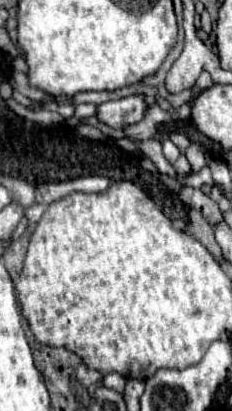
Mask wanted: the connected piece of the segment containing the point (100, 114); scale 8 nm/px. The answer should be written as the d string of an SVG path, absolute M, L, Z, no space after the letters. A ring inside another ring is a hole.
M125 96L97 106L97 118L111 128L127 128L145 116L145 102L141 96Z

